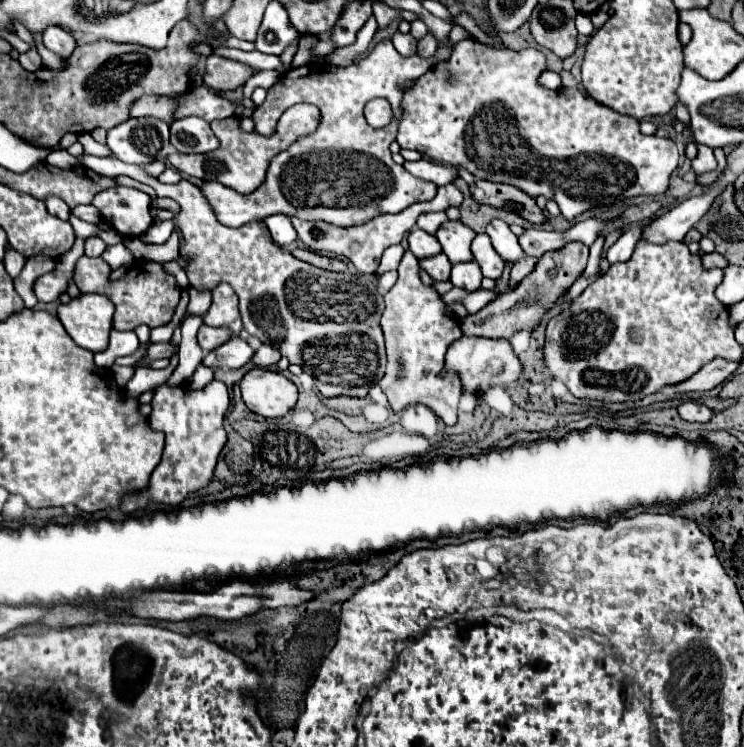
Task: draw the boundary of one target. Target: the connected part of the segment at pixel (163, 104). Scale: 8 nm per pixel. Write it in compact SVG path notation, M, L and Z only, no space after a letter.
M142 96L140 100L134 102L132 110L130 110L130 116L132 118L140 118L140 116L154 116L158 120L164 120L164 122L172 122L174 120L174 112L180 104L180 98L178 100L164 100L162 96Z

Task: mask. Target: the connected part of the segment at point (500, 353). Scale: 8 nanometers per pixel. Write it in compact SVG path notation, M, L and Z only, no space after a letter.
M462 336L458 338L446 354L446 368L442 374L458 374L462 382L462 390L470 394L484 394L486 390L494 386L510 386L520 378L522 364L514 356L512 346L508 340L490 340L490 338L474 338L474 336Z

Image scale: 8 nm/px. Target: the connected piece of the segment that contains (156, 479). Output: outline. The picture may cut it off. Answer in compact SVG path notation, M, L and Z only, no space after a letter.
M214 380L200 390L192 390L184 386L168 386L162 384L154 390L152 412L146 418L152 430L166 434L166 450L162 454L162 462L150 476L148 488L140 492L126 494L120 500L120 510L130 514L146 508L150 502L160 502L168 506L178 506L190 492L196 492L208 486L214 478L216 462L226 446L226 430L224 430L224 414L230 408L230 394L224 382Z

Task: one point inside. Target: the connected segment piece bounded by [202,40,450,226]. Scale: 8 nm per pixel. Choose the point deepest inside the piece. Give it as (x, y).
(343, 173)

